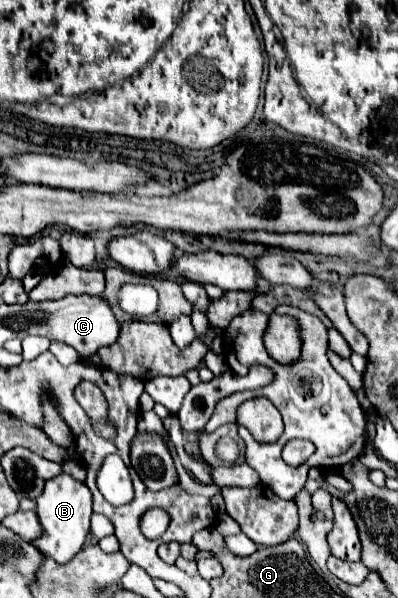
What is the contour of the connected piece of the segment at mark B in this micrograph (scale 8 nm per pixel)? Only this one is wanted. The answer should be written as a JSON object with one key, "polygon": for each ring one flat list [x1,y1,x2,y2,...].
{"polygon":[[59,474,55,480,47,480,45,492,35,500,37,502,37,518,43,528,41,536,37,540,31,540,31,544,47,558,53,558,59,564,69,562,85,544,85,538,89,536,91,528,91,514,93,514,93,494,87,488,85,482,75,480,69,474]]}

